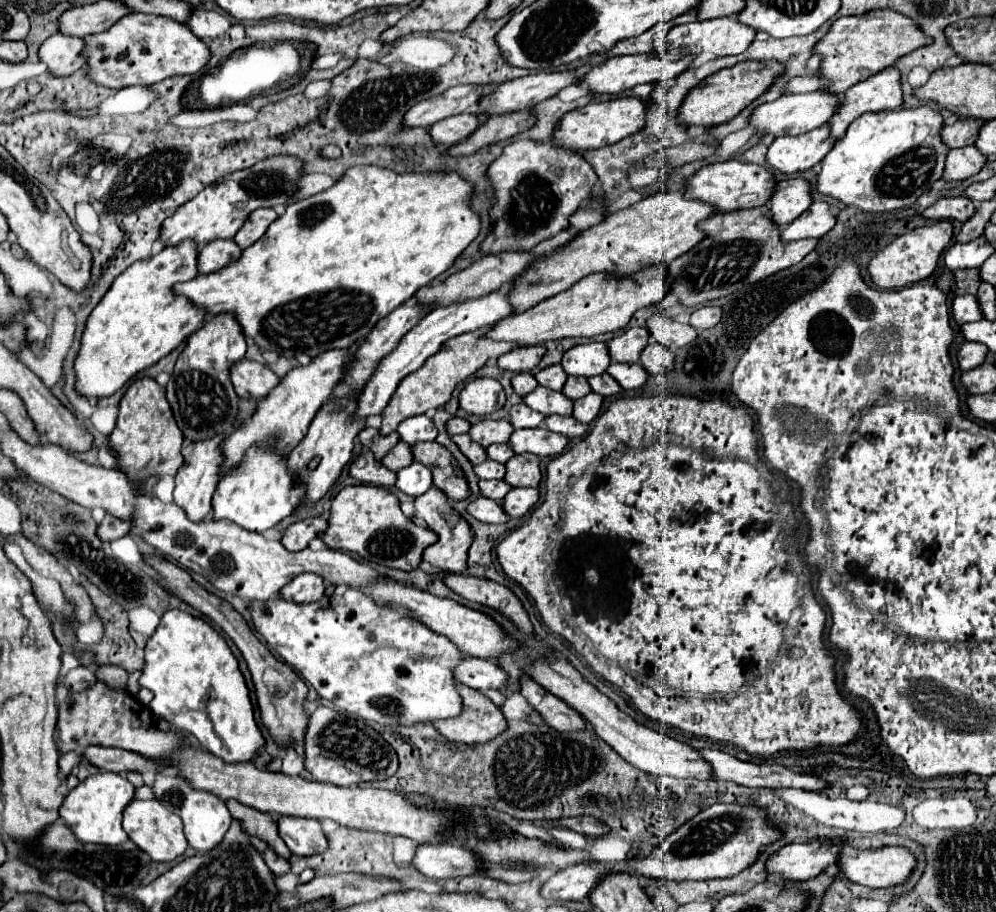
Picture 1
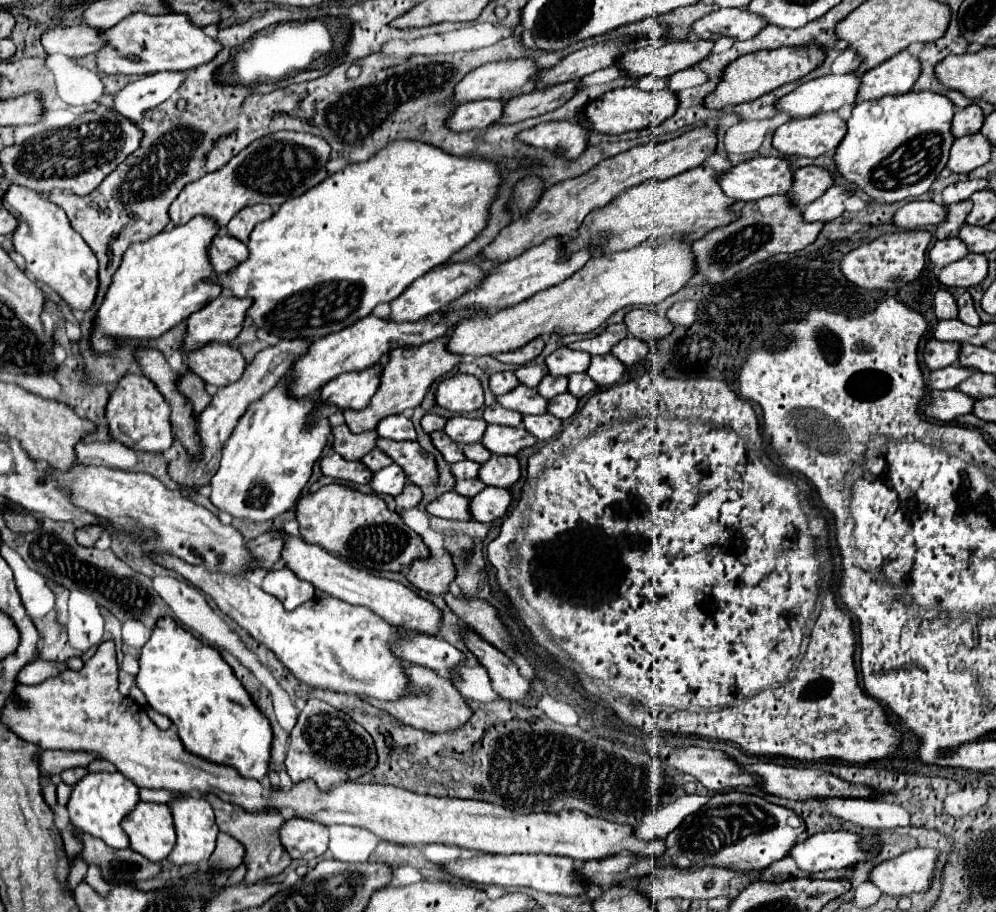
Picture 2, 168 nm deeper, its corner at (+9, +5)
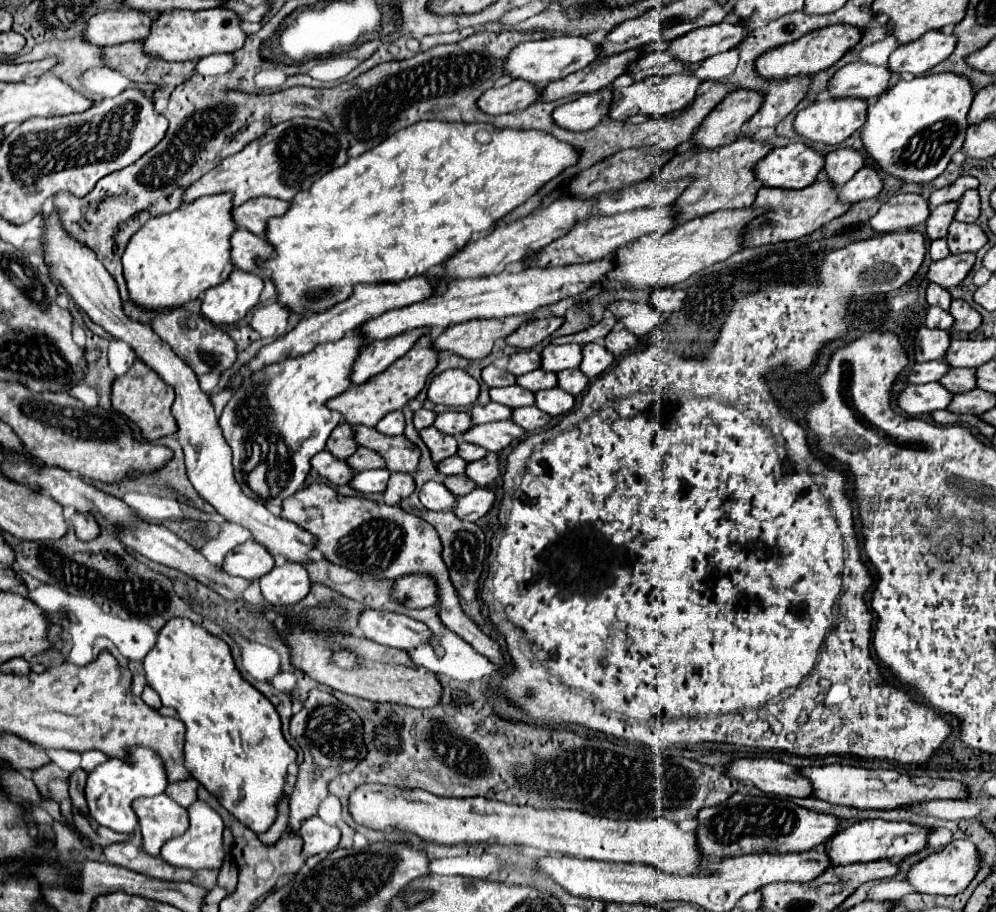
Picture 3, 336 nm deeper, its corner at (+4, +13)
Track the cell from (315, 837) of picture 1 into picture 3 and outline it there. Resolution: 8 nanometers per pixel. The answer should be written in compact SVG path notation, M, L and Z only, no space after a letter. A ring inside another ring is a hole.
M318 816L304 820L300 828L300 836L304 840L304 850L302 850L304 858L310 858L320 852L332 852L340 842L340 830L336 826L326 824Z

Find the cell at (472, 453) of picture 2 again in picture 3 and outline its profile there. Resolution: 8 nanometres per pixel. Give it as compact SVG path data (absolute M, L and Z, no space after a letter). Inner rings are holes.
M460 440L456 454L466 462L474 462L474 460L482 460L488 452L484 452L484 448L478 448L476 444L466 444L464 440Z

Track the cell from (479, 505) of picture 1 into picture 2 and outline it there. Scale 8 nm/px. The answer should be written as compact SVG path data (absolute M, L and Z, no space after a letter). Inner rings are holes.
M445 492L441 498L427 506L427 512L447 520L471 520L469 498L459 496L457 492Z

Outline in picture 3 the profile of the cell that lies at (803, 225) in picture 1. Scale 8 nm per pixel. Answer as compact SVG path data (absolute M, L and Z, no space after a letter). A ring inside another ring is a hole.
M866 166L848 184L844 184L842 190L838 190L838 196L842 202L854 204L854 202L878 196L882 192L882 186L884 186L882 176L874 168Z

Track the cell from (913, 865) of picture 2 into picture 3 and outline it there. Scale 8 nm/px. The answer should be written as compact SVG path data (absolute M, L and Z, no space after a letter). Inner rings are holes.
M956 840L948 844L942 852L930 854L922 862L918 862L908 872L908 882L924 894L942 894L942 896L954 896L968 888L968 884L974 880L976 872L980 870L980 854L978 848L968 840Z

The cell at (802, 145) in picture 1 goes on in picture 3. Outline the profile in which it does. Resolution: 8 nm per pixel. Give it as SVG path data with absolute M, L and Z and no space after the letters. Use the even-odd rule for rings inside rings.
M828 98L800 110L794 128L812 142L840 144L864 126L868 102L860 98Z

